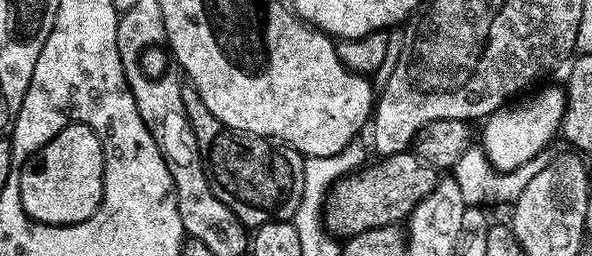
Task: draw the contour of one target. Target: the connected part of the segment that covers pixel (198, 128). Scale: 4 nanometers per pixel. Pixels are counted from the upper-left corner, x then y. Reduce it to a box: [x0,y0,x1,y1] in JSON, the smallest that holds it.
[182,83,304,227]

